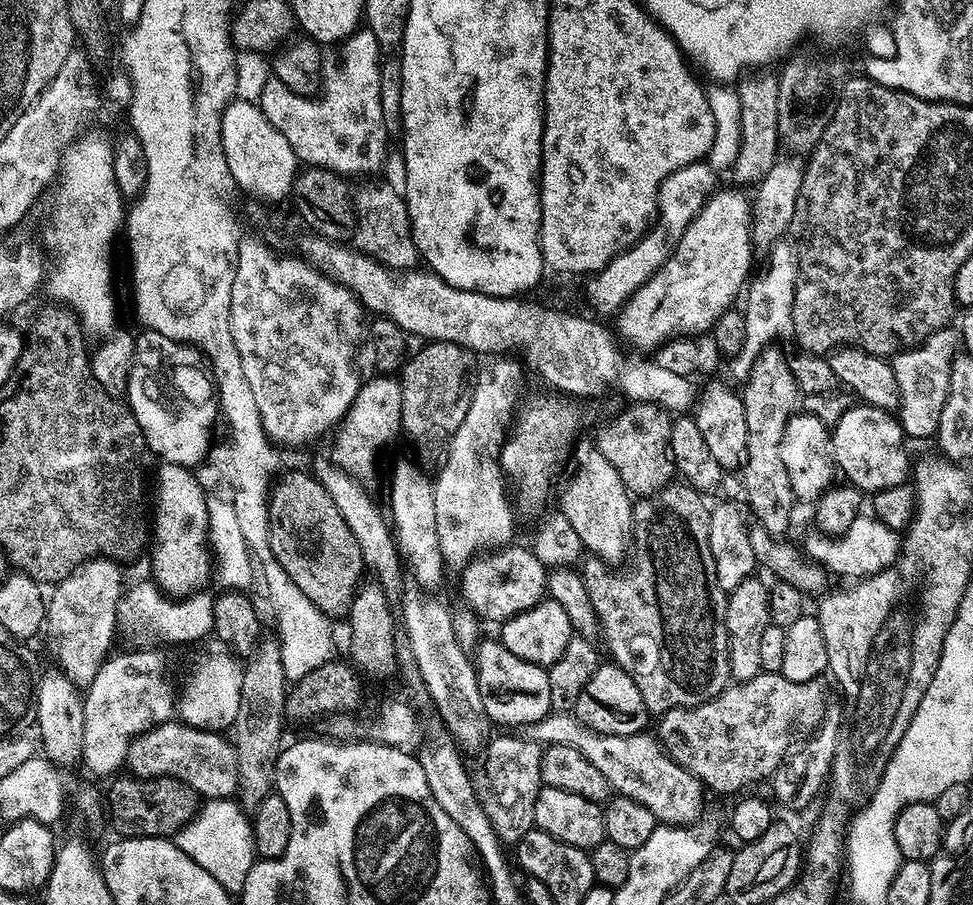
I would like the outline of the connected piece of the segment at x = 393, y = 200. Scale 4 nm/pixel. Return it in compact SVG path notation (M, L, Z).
M372 184L369 188L355 193L354 203L356 205L355 247L379 264L385 264L387 268L415 269L421 255L412 236L412 223L403 195L397 189L395 192L388 184Z

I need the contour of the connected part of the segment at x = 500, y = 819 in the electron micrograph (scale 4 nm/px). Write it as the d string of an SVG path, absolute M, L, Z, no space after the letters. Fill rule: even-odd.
M497 735L489 743L486 755L483 757L484 768L488 771L488 792L492 795L486 800L486 809L501 841L515 842L522 838L522 834L529 832L536 823L534 802L542 787L540 782L542 748L537 741L527 739L523 735L504 735L508 736Z

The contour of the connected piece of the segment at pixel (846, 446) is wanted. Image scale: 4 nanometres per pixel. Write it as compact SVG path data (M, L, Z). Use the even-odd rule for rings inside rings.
M863 402L853 403L850 410L830 432L830 447L835 467L849 485L864 494L875 494L890 486L905 483L910 476L908 452L904 449L904 428L893 413Z

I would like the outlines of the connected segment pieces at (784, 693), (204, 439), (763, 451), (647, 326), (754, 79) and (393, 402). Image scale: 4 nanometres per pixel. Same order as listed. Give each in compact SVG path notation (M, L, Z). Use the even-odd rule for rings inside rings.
M763 671L759 676L729 683L722 694L697 708L675 708L659 717L658 739L665 752L678 761L687 772L700 779L709 793L743 793L747 784L767 781L778 770L789 751L808 739L826 719L828 696L820 680L790 682L779 672Z
M151 330L135 337L136 352L129 374L126 403L144 435L149 453L166 464L180 464L189 470L204 463L213 447L212 427L221 415L216 381L206 357L191 343L175 340Z
M776 347L764 348L752 361L747 369L748 381L745 382L742 393L748 431L748 459L742 465L744 492L748 495L747 507L755 523L769 530L786 527L792 520L792 504L797 503L790 486L790 478L786 474L786 466L782 466L780 443L782 434L786 434L786 422L790 422L797 411L798 401L802 396L791 372L789 357L784 357L783 350Z
M728 186L725 192L720 190L711 196L700 213L686 226L682 238L672 250L672 257L634 295L623 301L621 308L624 309L616 320L616 328L626 343L636 348L656 350L669 340L699 337L699 332L712 330L719 316L736 304L736 295L740 292L740 296L745 291L754 255L752 205L749 197L744 197L740 192L743 191Z
M748 74L739 81L738 91L742 106L742 142L738 158L734 158L730 169L731 183L736 186L755 186L770 174L770 170L781 155L778 134L778 79L775 75Z
M373 375L373 380L365 379L361 383L358 394L350 406L350 410L339 425L336 436L336 456L334 460L342 471L346 471L354 479L369 482L376 476L376 455L402 429L402 386L395 375Z

